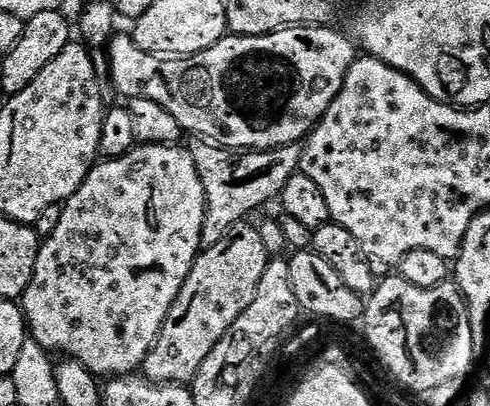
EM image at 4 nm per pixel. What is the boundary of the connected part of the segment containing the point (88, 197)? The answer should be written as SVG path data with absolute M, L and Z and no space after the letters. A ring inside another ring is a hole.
M150 143L148 145L138 145L132 151L128 151L123 157L118 159L105 159L98 162L89 171L89 175L83 181L83 185L79 185L79 189L69 199L66 199L59 217L59 225L55 225L55 233L44 236L41 248L39 249L39 257L35 261L35 277L31 277L31 285L27 285L25 294L19 300L19 306L26 317L26 326L28 327L30 336L36 340L37 343L43 345L46 351L50 353L58 353L61 351L64 356L70 357L74 361L80 362L88 371L96 377L120 377L122 375L132 374L136 372L149 356L149 350L153 348L153 342L159 337L159 333L163 329L163 325L167 321L167 313L171 313L171 305L175 305L175 297L179 297L179 293L183 289L183 285L187 281L187 277L191 273L191 269L195 265L198 255L201 254L203 248L201 245L201 238L203 237L203 223L205 221L205 210L207 209L207 201L205 200L205 189L203 181L199 177L199 169L195 169L195 161L191 157L191 153L181 145L170 145L167 143Z

